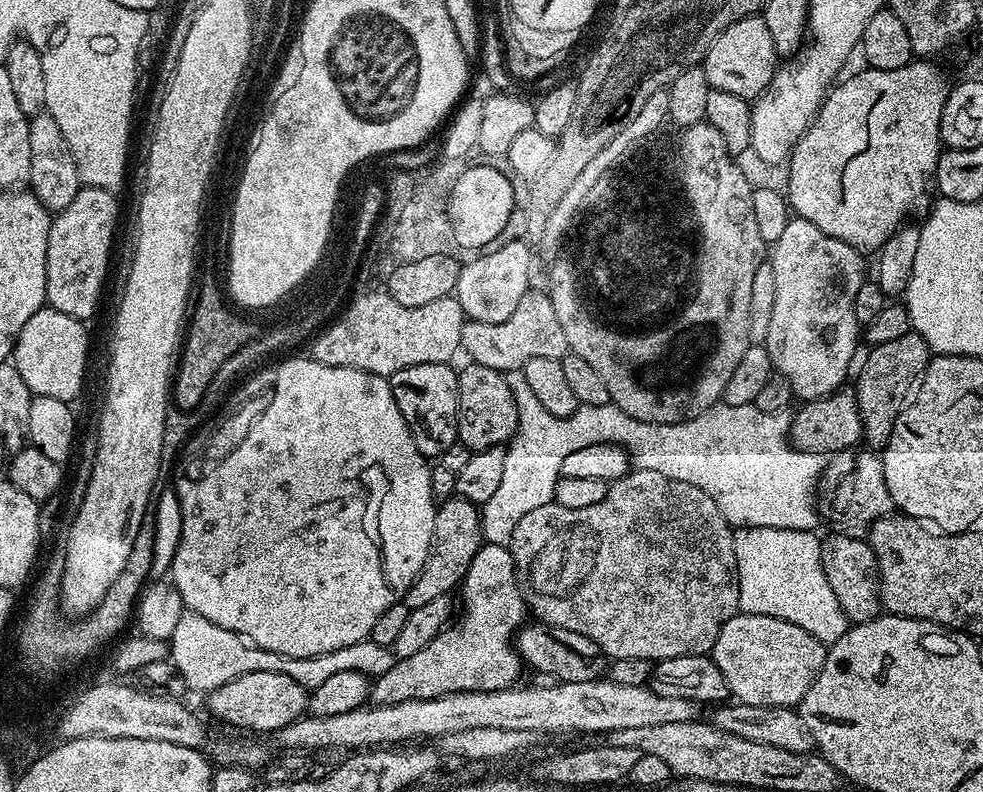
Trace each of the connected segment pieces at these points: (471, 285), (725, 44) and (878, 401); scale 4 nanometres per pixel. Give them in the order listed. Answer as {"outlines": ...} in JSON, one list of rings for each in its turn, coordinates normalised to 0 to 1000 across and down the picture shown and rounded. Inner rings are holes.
{"outlines":[[[[521,303],[514,313],[502,312],[485,322],[488,323],[485,328],[480,328],[477,333],[473,332],[469,337],[462,372],[475,403],[502,409],[515,407],[515,402],[523,396],[527,381],[531,381],[531,371],[539,366],[537,347],[541,343],[541,323],[543,328],[542,314],[540,312],[537,314],[538,309],[530,303]]],[[[776,19],[760,20],[747,28],[747,33],[739,33],[739,38],[726,48],[722,63],[716,71],[714,85],[721,112],[739,114],[739,119],[751,119],[762,129],[774,121],[781,112],[791,85],[787,48],[783,48],[783,38],[779,38]]],[[[924,418],[918,427],[890,436],[886,443],[875,465],[869,494],[877,523],[878,559],[884,567],[897,568],[903,561],[914,523],[944,465],[946,441],[933,419]]]]}

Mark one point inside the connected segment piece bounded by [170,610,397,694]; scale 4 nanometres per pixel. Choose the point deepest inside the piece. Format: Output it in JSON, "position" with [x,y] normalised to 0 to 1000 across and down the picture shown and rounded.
{"position":[211,828]}

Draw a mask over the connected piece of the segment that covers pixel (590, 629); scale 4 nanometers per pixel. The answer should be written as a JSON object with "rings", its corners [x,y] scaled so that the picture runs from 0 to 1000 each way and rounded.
{"rings":[[[647,591],[640,595],[632,606],[622,607],[616,629],[612,629],[612,634],[604,634],[604,639],[580,644],[563,634],[555,639],[547,639],[547,644],[539,644],[539,649],[533,650],[527,658],[527,664],[523,664],[519,691],[525,716],[525,731],[533,749],[533,760],[537,765],[538,774],[548,787],[557,788],[562,793],[584,795],[584,801],[596,801],[596,806],[608,811],[615,830],[623,833],[657,831],[666,836],[678,831],[694,831],[698,826],[721,827],[734,790],[753,773],[751,705],[747,705],[746,670],[746,663],[742,662],[734,644],[730,644],[730,634],[726,634],[726,629],[722,629],[718,619],[702,614],[702,609],[678,604],[678,598],[669,598],[669,593]]]}

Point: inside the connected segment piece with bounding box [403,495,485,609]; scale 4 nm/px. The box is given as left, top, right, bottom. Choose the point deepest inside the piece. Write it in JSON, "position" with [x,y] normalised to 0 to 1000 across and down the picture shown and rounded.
{"position":[466,674]}

